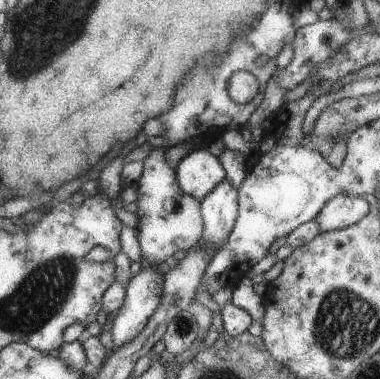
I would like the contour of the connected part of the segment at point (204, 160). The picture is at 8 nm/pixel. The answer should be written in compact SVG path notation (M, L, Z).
M194 149L175 167L175 176L186 195L201 200L226 178L226 172L208 149Z

